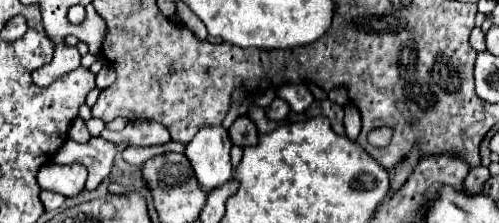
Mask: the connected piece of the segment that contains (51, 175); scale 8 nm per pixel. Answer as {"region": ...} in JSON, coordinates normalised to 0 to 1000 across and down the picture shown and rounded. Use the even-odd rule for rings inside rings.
{"region":[[[162,726],[146,735],[98,735],[74,780],[74,816],[90,852],[106,852],[130,879],[150,879],[166,852],[174,807],[174,753]]]}

